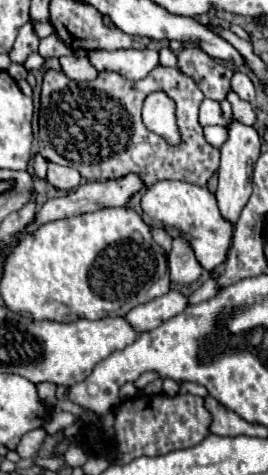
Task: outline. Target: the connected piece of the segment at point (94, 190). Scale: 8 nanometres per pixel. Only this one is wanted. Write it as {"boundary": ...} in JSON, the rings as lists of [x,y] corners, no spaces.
{"boundary":[[[128,172],[126,176],[114,178],[114,180],[104,180],[104,182],[84,182],[78,186],[78,190],[74,190],[72,194],[64,196],[64,198],[52,198],[48,200],[42,210],[36,214],[36,218],[32,220],[32,224],[28,226],[26,232],[34,232],[38,226],[58,220],[58,218],[68,218],[68,216],[78,216],[78,214],[86,214],[86,212],[96,212],[102,208],[112,208],[112,206],[126,206],[130,202],[130,198],[134,194],[138,194],[144,188],[144,176],[136,174],[136,172]]]}

